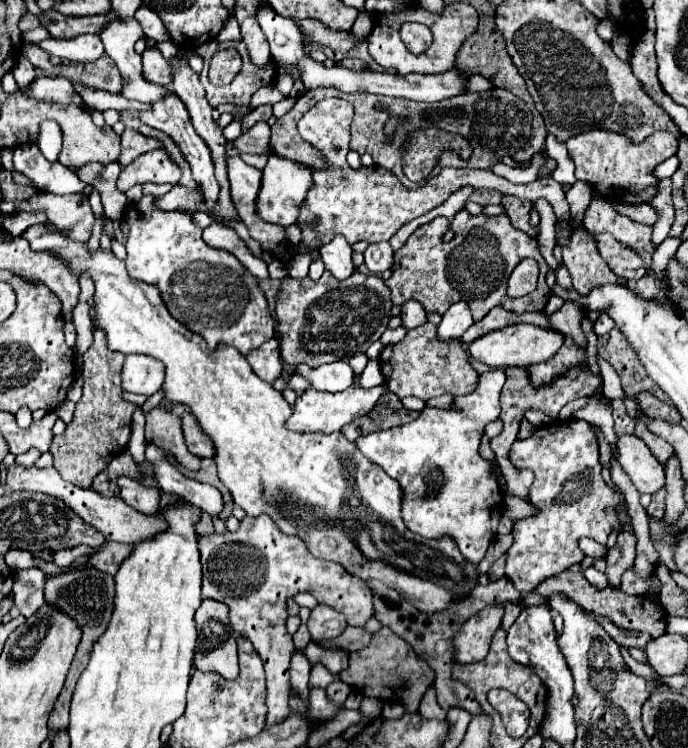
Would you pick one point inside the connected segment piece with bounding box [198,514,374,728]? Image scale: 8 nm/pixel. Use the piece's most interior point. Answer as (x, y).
(254, 570)

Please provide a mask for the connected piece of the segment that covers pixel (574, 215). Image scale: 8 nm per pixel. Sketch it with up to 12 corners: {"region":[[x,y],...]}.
{"region":[[576,182],[566,190],[570,224],[582,228],[590,186]]}

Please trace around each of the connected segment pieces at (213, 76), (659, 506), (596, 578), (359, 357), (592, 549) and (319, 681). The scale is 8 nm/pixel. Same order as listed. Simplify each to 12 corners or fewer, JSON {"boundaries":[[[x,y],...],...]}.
{"boundaries":[[[235,49],[218,51],[210,62],[211,83],[224,86],[240,72]],[[664,488],[652,494],[646,508],[650,518],[660,520],[664,516]],[[590,566],[584,576],[596,588],[604,588],[606,576]],[[365,353],[348,358],[355,375],[361,374],[368,363]],[[581,538],[579,547],[595,560],[607,556],[605,546],[591,538]],[[314,664],[310,672],[310,686],[322,686],[338,680],[326,666]]]}

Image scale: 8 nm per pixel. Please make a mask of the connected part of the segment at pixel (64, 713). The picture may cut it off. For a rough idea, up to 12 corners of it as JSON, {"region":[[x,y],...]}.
{"region":[[96,568],[46,580],[46,604],[82,630],[80,650],[50,714],[68,728],[68,710],[90,648],[114,610],[114,578]]}

